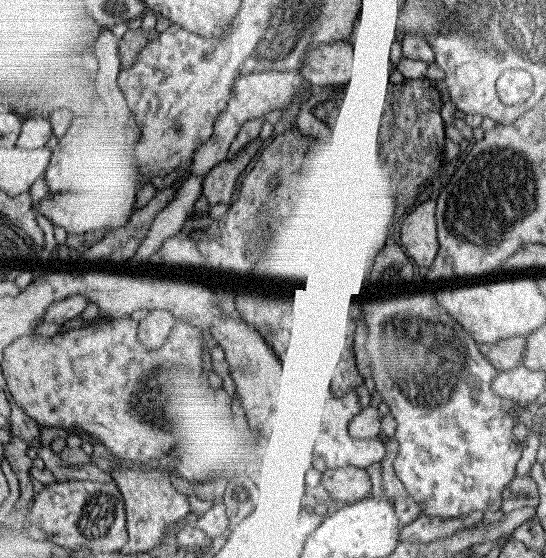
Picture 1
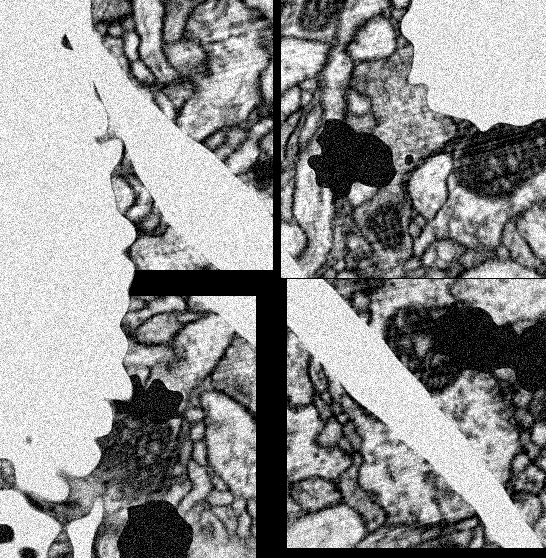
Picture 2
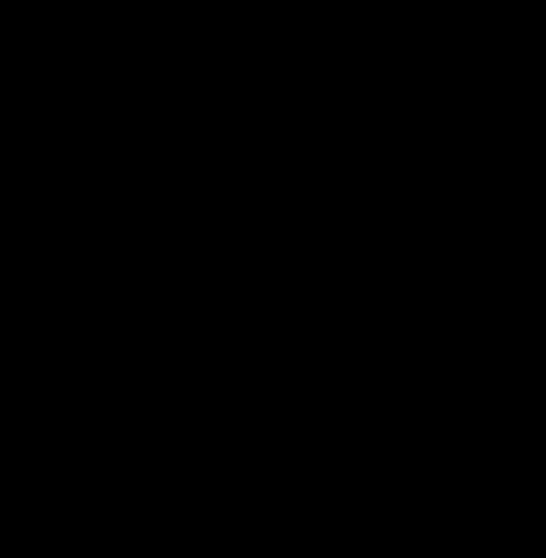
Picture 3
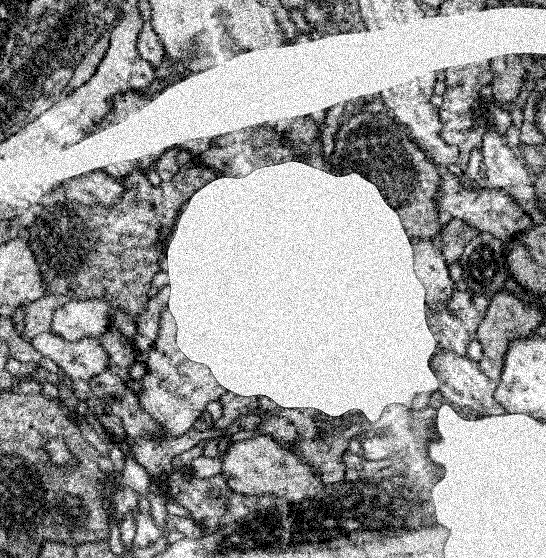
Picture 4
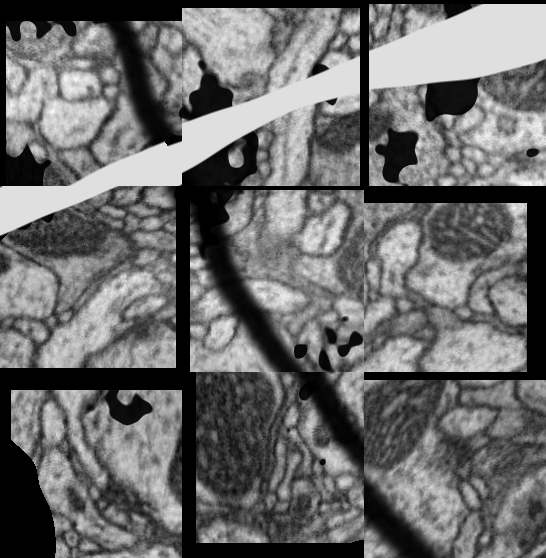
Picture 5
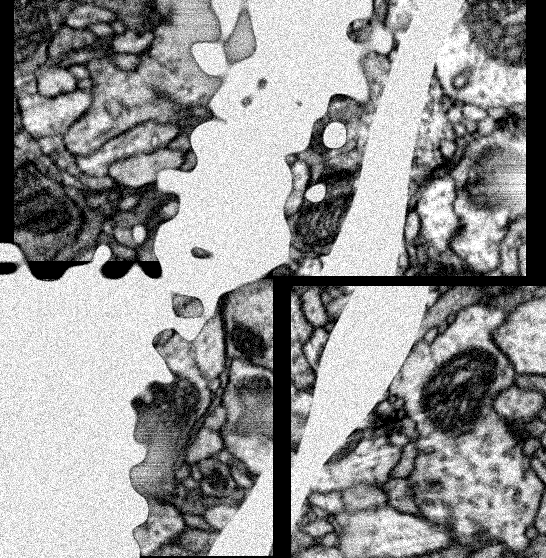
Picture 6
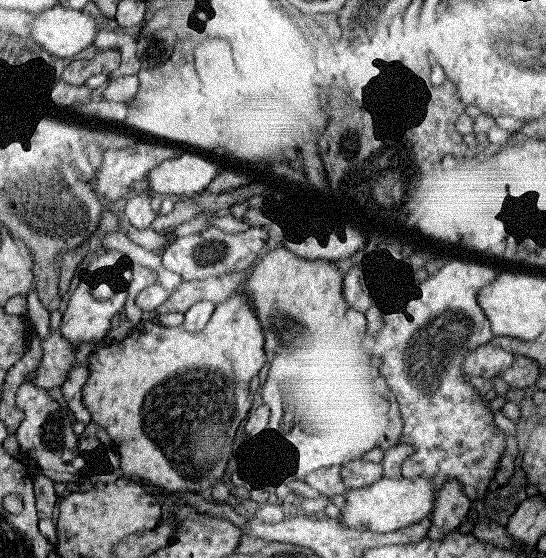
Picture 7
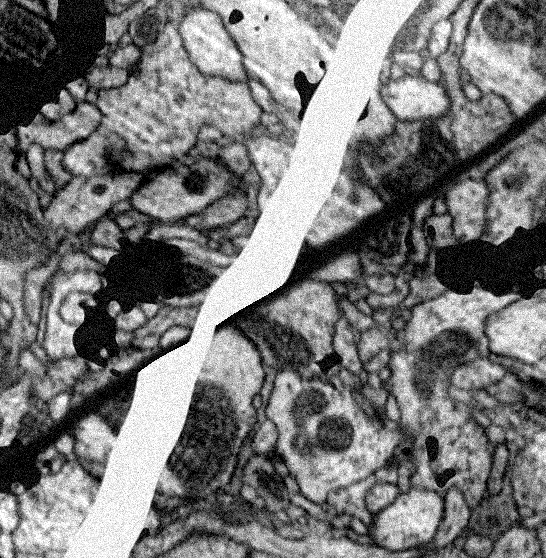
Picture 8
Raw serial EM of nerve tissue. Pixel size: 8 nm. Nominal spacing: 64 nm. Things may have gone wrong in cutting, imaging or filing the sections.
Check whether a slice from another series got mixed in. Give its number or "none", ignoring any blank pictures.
4

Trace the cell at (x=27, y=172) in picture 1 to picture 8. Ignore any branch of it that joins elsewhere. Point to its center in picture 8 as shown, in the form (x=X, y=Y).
(x=60, y=135)

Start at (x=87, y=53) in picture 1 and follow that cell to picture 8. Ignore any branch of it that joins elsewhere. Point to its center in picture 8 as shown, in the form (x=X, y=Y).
(x=167, y=96)

